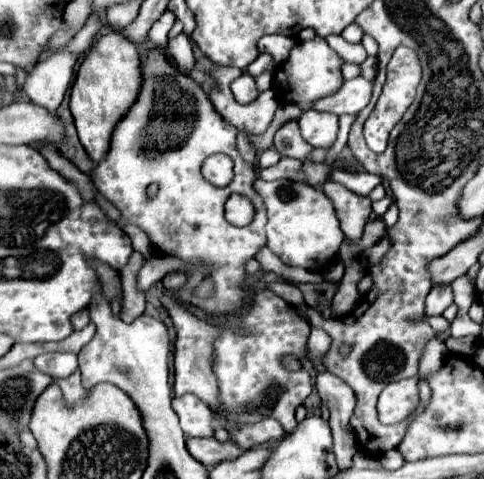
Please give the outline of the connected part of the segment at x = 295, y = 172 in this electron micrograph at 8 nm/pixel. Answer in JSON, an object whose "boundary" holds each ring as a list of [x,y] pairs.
{"boundary":[[[281,158],[275,166],[261,168],[261,170],[259,170],[259,178],[263,178],[263,180],[289,178],[289,180],[305,182],[303,172],[301,172],[301,162],[299,162],[299,160],[291,160],[291,158]]]}

